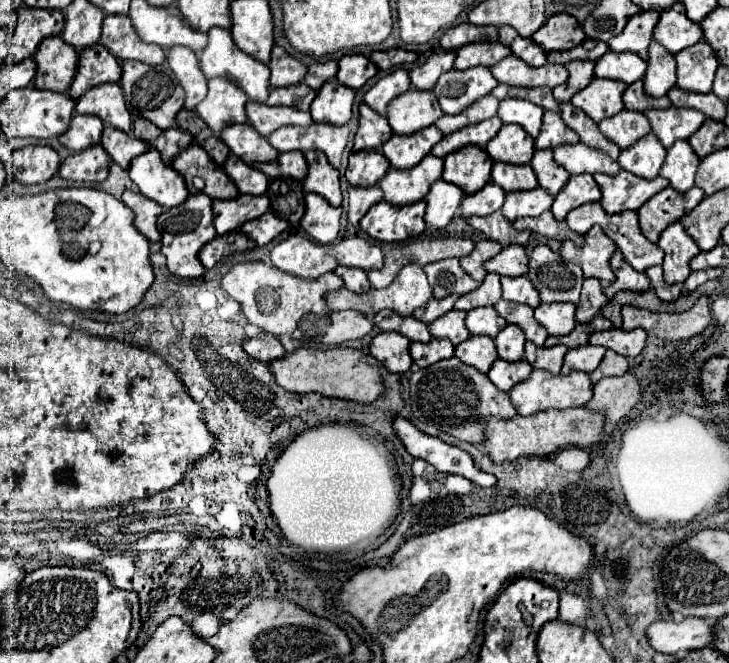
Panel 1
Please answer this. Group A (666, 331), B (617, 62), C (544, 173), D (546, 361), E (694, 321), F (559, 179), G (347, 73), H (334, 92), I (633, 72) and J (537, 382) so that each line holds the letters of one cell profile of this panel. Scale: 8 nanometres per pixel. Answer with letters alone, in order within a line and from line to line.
A E
B I
C F
D
G
H
J

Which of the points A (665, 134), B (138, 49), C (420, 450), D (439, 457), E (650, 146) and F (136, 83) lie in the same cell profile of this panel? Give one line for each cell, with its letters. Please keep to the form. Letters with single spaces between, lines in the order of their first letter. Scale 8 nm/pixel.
A
B
C D
E
F

